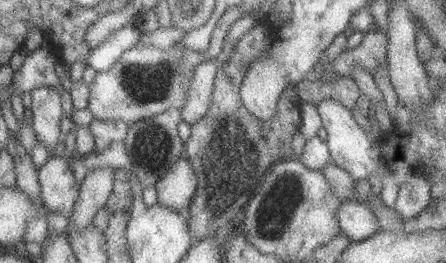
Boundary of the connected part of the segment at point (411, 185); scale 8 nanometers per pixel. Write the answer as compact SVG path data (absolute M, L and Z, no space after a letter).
M410 176L397 189L394 209L400 214L400 218L406 221L426 208L430 198L429 193L428 182L422 176Z

